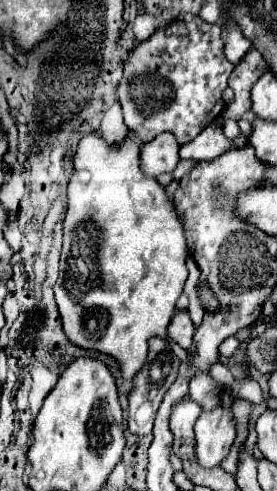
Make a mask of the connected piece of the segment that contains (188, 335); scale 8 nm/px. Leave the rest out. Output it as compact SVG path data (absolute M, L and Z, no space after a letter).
M176 310L170 326L168 326L168 336L182 346L184 350L188 350L192 346L192 338L194 338L194 322L188 314L188 310Z

